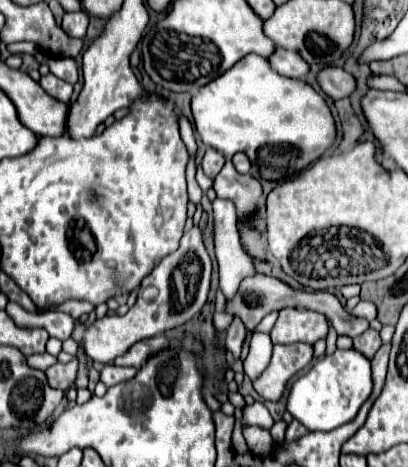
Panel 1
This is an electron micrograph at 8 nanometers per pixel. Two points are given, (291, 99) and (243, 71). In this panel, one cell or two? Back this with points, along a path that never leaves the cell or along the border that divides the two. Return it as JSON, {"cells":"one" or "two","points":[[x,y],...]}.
{"cells":"one","points":[[289,99]]}

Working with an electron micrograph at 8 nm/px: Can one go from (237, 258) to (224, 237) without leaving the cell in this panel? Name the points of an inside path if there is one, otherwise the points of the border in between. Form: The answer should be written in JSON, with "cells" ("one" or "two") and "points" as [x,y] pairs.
{"cells":"one","points":[[227,251]]}

